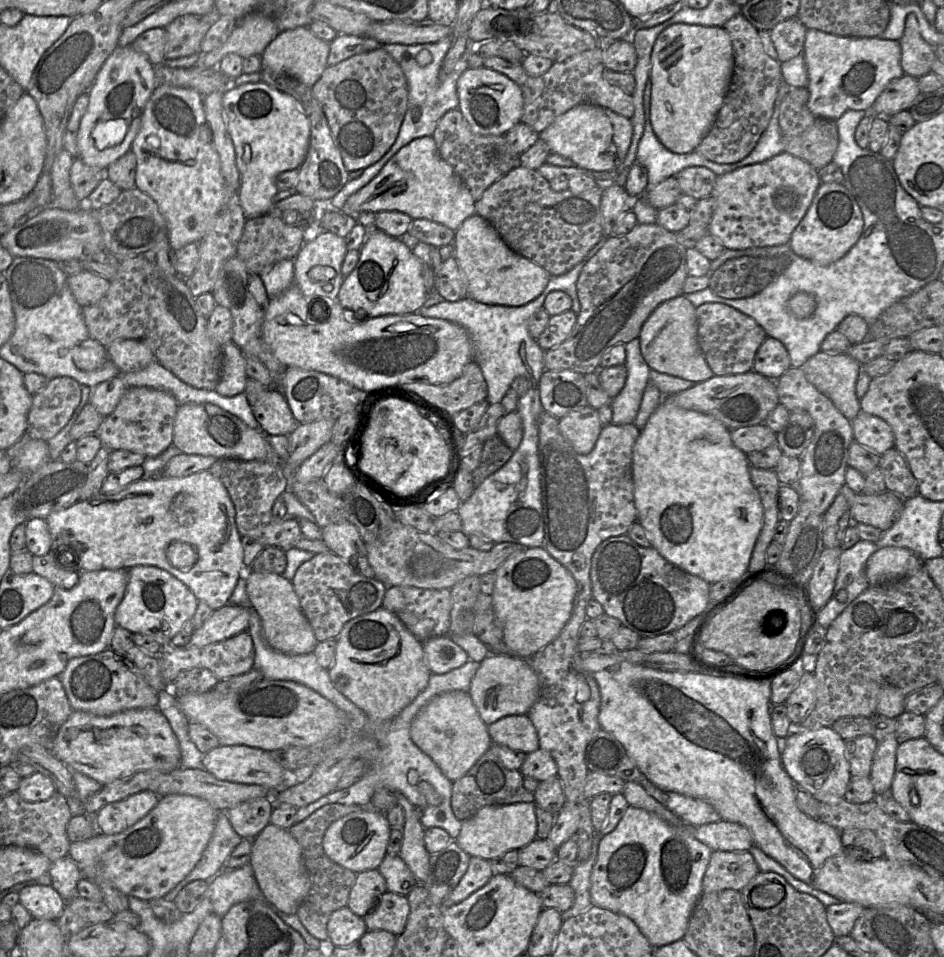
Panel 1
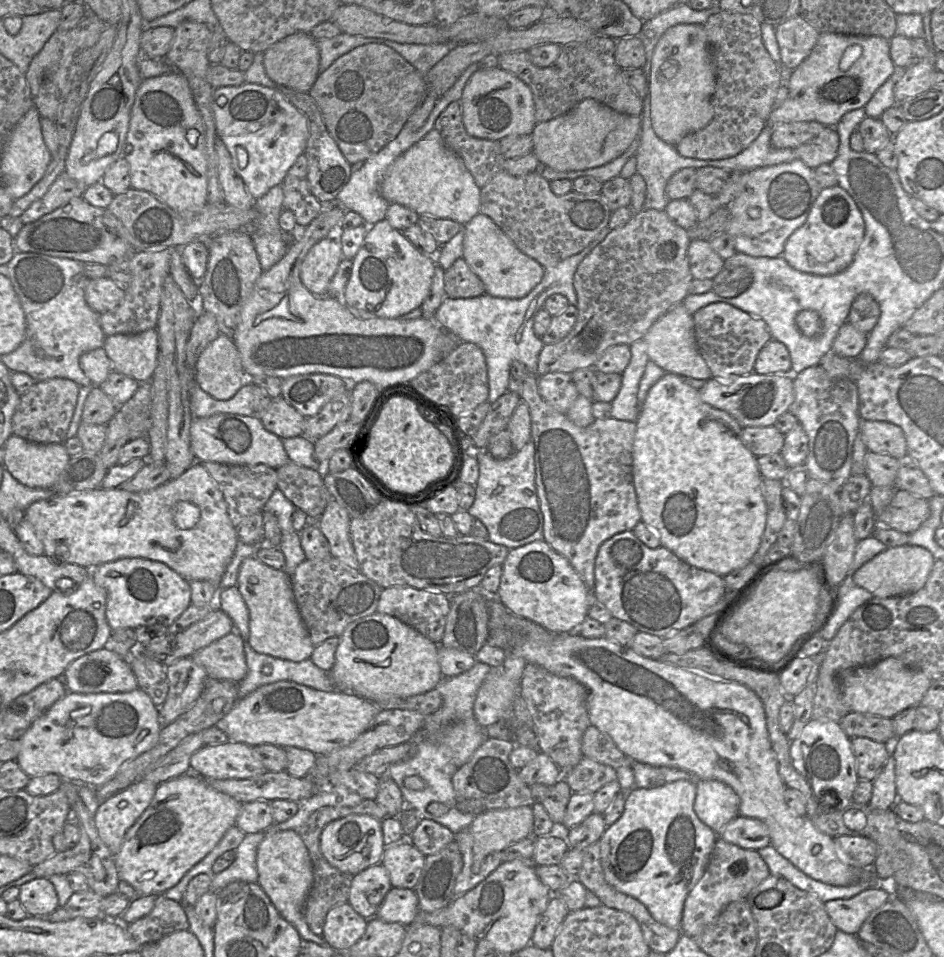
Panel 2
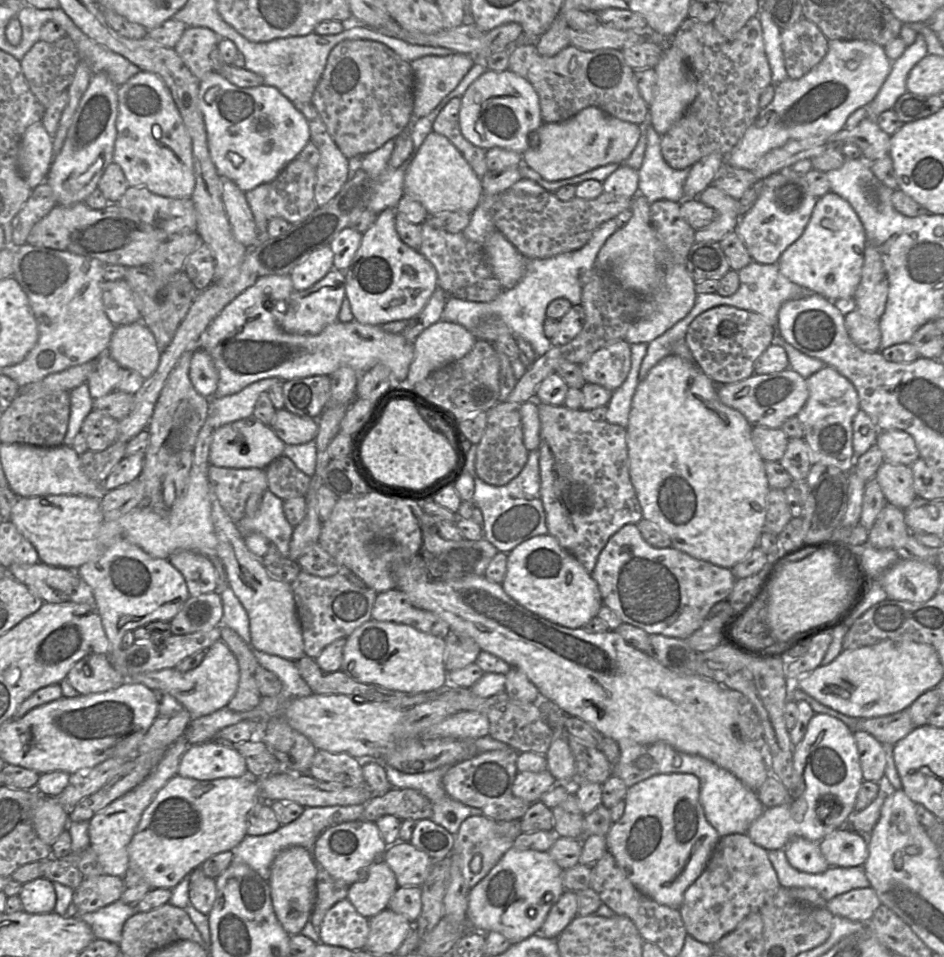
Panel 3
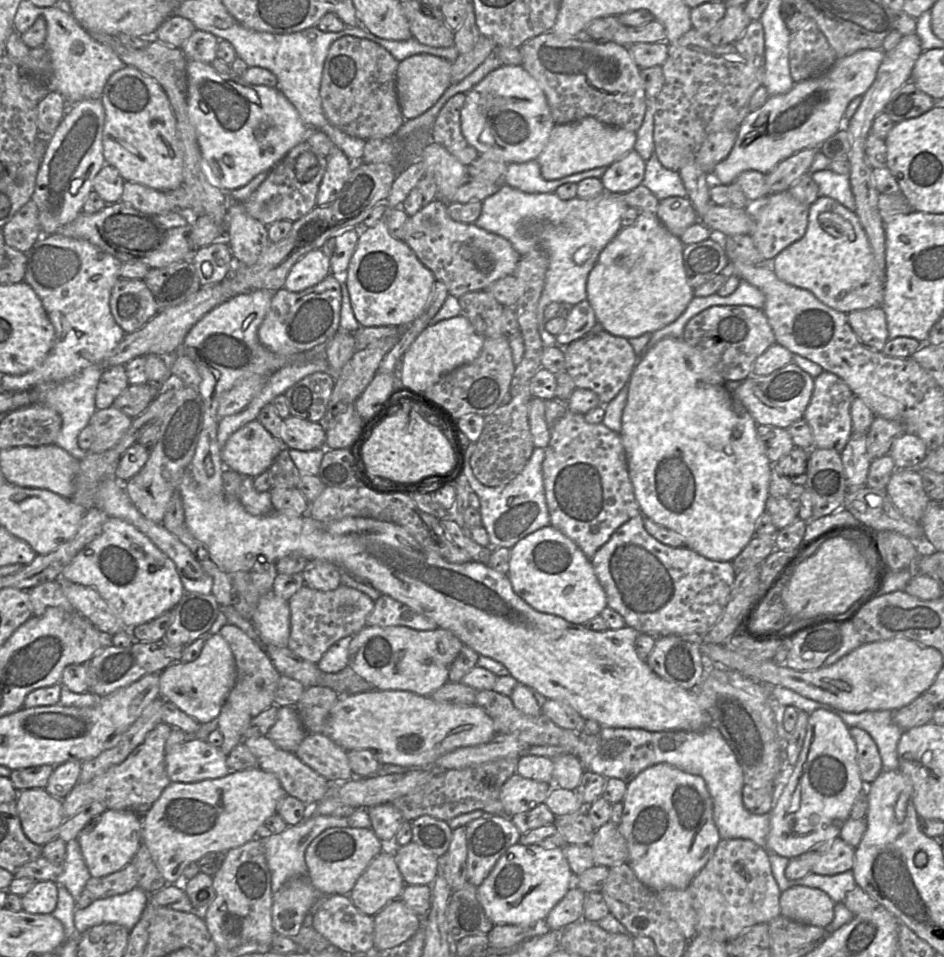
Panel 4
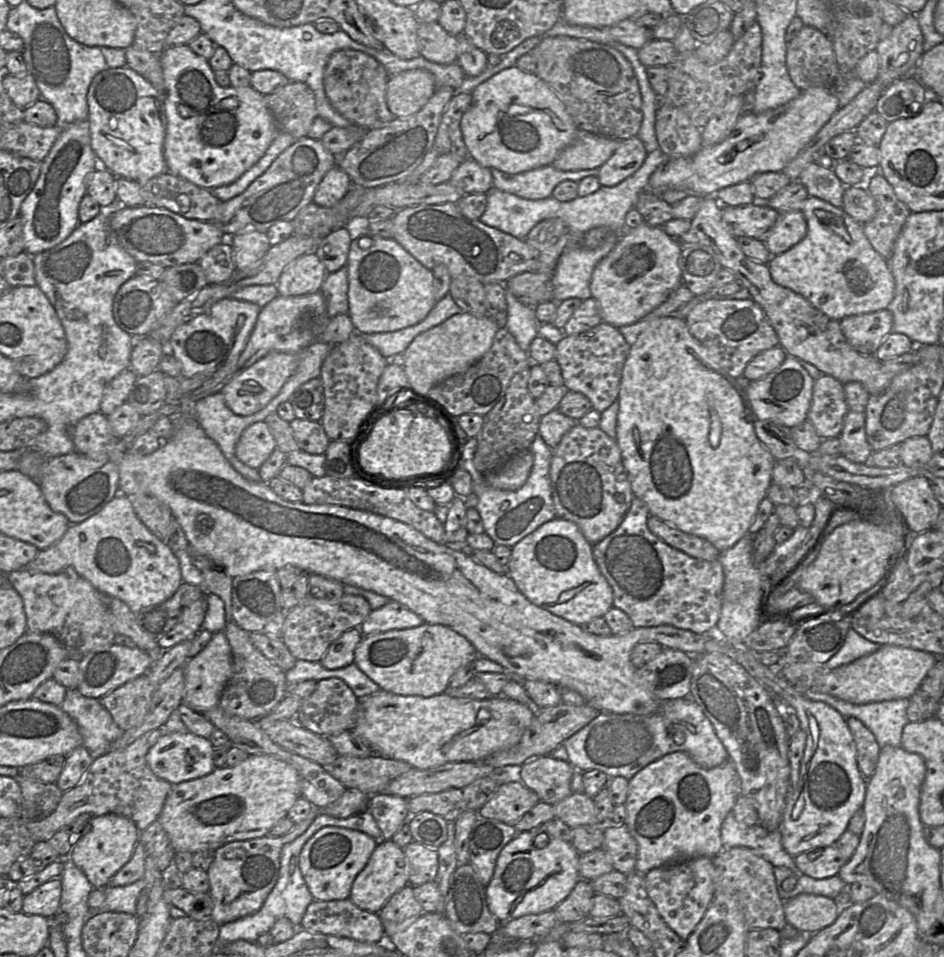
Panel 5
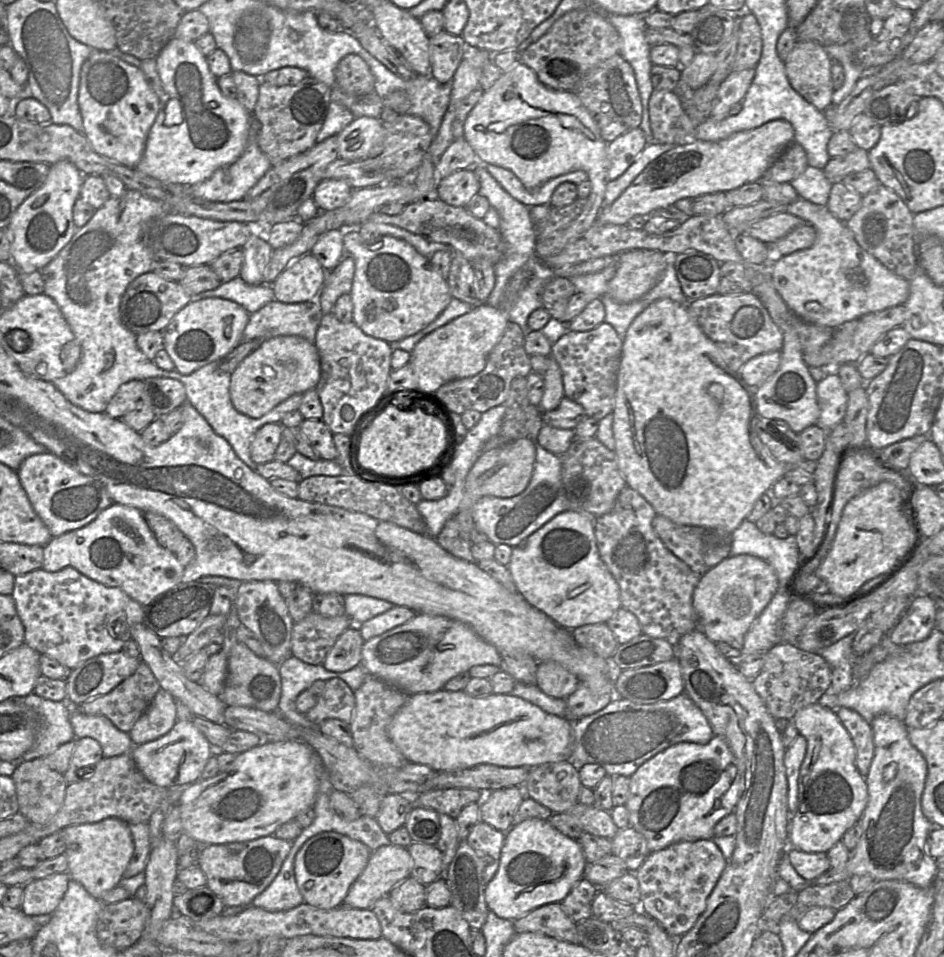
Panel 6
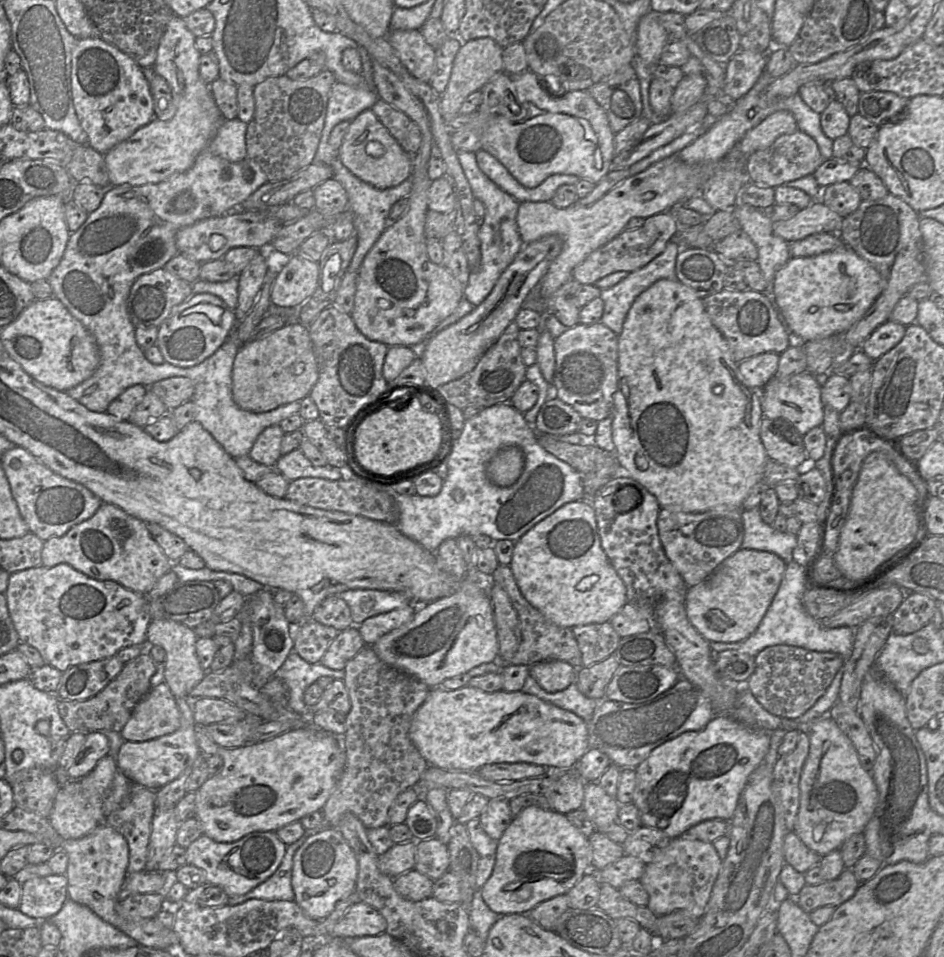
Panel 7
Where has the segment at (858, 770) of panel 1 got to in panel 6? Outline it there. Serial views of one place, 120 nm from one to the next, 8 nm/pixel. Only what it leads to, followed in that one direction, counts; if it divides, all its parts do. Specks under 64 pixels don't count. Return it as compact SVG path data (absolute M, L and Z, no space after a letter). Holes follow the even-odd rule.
M840 707L835 712L850 734L856 749L856 766L866 778L874 756L874 740L871 724L859 713L849 708Z

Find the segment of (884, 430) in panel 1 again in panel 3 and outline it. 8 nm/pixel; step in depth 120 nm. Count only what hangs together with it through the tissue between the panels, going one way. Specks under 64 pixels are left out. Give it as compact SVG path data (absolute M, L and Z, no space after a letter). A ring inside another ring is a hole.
M902 430L879 431L876 443L884 461L892 464L910 466L920 458L914 439Z

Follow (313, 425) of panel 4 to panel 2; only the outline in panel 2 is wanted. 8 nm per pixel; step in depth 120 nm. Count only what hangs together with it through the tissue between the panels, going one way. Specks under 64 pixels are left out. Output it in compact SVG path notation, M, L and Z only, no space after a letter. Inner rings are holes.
M282 396L273 399L268 410L258 417L269 432L281 439L302 436L307 419Z

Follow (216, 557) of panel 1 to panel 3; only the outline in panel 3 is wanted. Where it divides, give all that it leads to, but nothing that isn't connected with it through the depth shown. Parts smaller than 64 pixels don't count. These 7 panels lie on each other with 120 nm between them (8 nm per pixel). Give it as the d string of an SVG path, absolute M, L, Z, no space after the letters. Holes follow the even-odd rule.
M205 423L201 428L194 447L193 462L186 490L169 508L167 516L161 516L141 505L114 521L105 522L99 499L79 495L43 495L19 497L12 507L10 522L35 547L39 561L52 567L77 570L83 564L99 558L107 548L121 539L140 547L154 558L169 559L173 553L180 550L194 551L206 557L216 557L218 540L211 516L212 487L208 476L209 450L214 430L208 423Z

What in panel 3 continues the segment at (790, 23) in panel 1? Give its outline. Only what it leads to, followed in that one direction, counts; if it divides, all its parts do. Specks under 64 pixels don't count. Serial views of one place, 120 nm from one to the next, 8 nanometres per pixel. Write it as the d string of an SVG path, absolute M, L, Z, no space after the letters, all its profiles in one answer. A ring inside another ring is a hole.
M801 18L781 31L788 78L799 79L818 65L828 51L829 40L812 21Z

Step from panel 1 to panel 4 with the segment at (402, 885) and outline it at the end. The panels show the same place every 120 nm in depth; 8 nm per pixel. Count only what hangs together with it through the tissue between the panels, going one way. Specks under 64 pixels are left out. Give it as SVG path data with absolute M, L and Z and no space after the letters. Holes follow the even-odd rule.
M413 840L396 846L394 857L406 885L431 885L438 872L438 856Z

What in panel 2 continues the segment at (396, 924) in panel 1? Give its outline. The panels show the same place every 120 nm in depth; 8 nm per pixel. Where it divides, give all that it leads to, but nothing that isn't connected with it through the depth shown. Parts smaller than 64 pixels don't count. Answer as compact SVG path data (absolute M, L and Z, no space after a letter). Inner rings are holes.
M392 887L380 905L376 917L408 927L416 919L418 911L418 897L414 889Z

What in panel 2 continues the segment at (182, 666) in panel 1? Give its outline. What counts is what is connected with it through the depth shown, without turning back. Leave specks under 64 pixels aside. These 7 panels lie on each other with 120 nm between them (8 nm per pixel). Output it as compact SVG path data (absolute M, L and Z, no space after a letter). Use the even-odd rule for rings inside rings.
M237 632L220 638L209 646L199 650L191 657L196 664L202 667L208 675L208 683L211 681L233 681L241 682L248 672L246 656L244 652L244 641Z

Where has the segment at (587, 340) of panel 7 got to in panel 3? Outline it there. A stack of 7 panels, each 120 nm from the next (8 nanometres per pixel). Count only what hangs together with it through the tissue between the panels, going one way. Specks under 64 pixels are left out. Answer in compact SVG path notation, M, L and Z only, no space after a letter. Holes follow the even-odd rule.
M619 340L594 352L586 362L580 365L585 381L610 391L619 388L631 368L630 345L625 340Z

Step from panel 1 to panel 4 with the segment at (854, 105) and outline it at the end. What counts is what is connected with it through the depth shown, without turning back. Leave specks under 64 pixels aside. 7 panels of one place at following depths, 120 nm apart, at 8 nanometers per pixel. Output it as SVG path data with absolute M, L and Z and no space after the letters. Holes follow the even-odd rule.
M882 49L859 50L837 58L824 74L796 83L785 94L770 96L761 108L747 114L738 128L731 152L709 174L711 180L730 184L744 171L756 170L767 174L781 161L803 149L820 149L829 137L844 126L848 104L868 90L884 56Z

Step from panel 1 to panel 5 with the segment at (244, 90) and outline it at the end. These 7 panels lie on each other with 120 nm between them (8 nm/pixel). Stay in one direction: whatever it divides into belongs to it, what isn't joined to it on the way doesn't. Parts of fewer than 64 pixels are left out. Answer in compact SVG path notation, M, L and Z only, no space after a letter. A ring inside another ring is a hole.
M187 44L166 47L159 55L165 83L163 105L166 132L163 154L168 172L208 190L235 182L259 161L280 133L264 95L252 86L221 87L215 80L215 73L209 62L193 52ZM228 98L235 98L238 106L222 108L220 104Z

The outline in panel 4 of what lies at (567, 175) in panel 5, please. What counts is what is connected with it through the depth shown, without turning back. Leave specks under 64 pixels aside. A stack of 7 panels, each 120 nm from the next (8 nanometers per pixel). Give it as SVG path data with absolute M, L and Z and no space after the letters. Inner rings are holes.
M536 160L525 163L510 163L503 177L503 184L509 185L526 193L553 193L566 183L576 183L586 178L599 178L607 167L599 167L572 174L558 180L545 180L541 175L540 166Z

